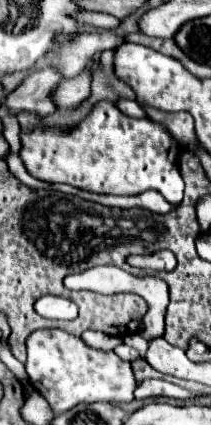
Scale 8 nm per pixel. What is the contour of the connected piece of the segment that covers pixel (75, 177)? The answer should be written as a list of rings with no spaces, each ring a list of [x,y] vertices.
[[[103,100],[97,102],[91,112],[73,128],[49,128],[35,126],[31,132],[21,132],[21,160],[31,172],[31,176],[45,182],[65,182],[83,190],[101,192],[101,194],[141,194],[145,190],[157,190],[177,206],[184,196],[185,184],[179,171],[177,158],[181,154],[181,144],[163,128],[163,124],[153,122],[151,118],[131,118],[125,116],[117,106]]]

